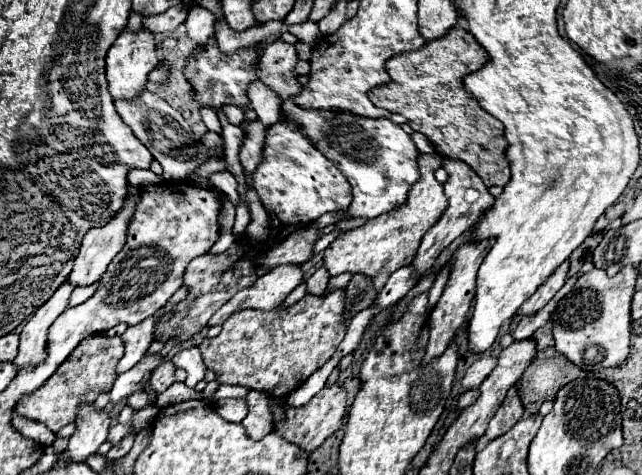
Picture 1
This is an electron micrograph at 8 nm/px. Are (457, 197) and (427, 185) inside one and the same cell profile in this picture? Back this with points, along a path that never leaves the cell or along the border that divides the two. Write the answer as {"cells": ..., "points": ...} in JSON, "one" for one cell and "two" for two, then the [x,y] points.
{"cells":"two","points":[[411,265],[424,234],[432,226],[436,225],[436,222],[446,211],[447,198],[444,194],[443,184]]}

